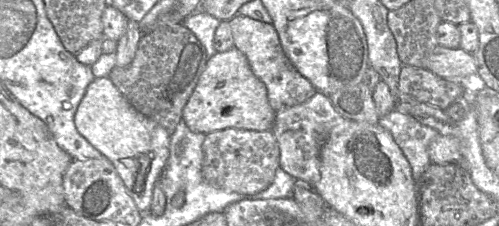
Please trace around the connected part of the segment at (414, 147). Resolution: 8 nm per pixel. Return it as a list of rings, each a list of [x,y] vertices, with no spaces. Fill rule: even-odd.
[[[393,110],[378,123],[390,132],[394,141],[407,158],[416,183],[432,162],[428,154],[429,144],[440,135],[435,129],[422,124],[417,118]]]

